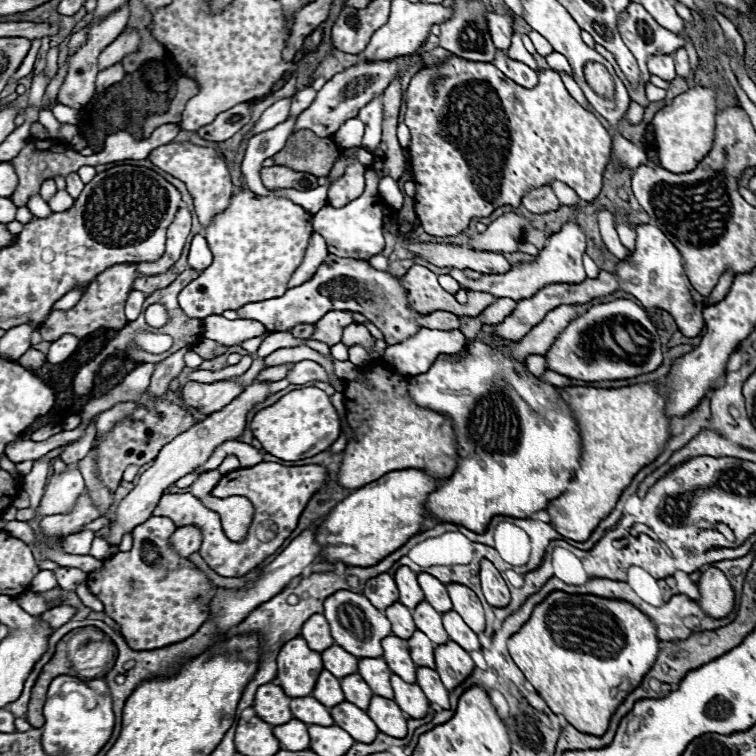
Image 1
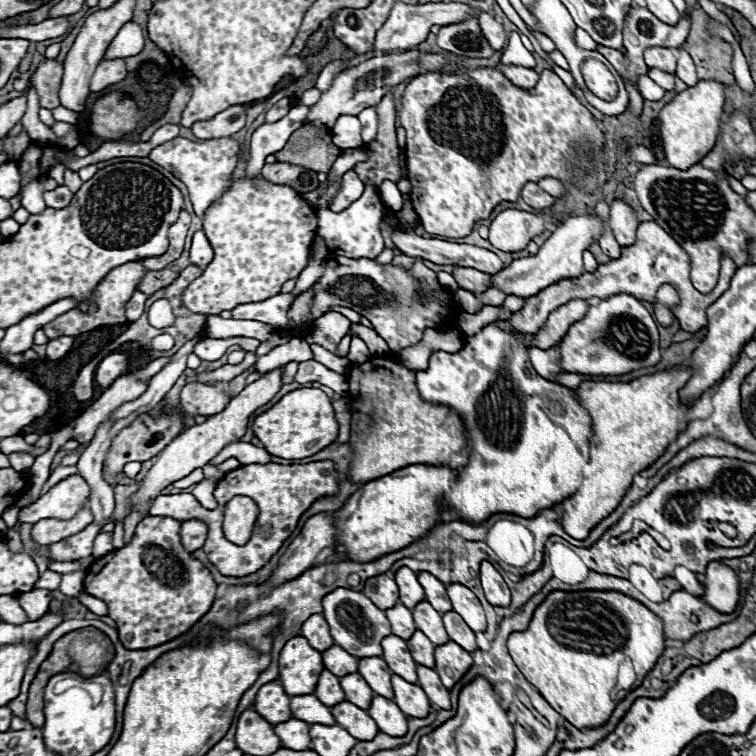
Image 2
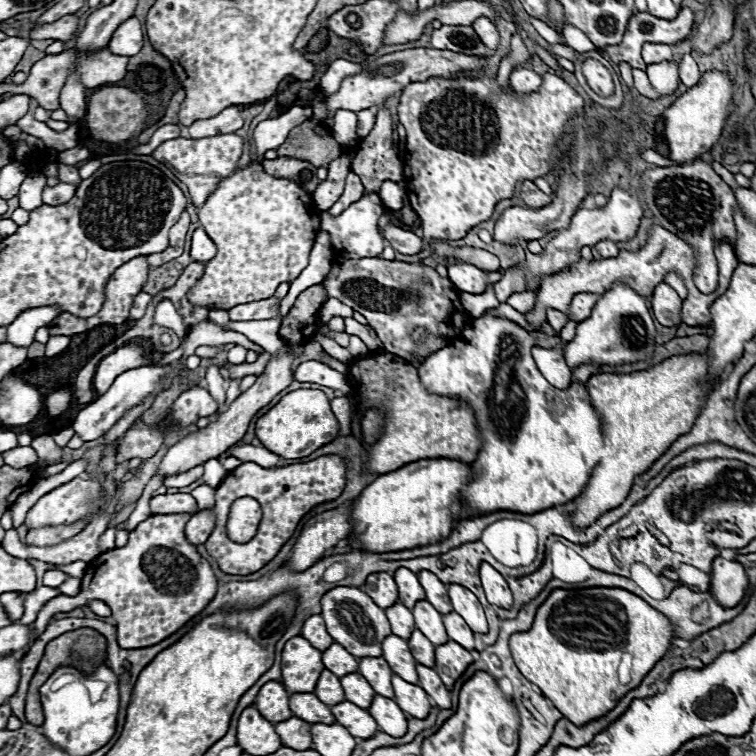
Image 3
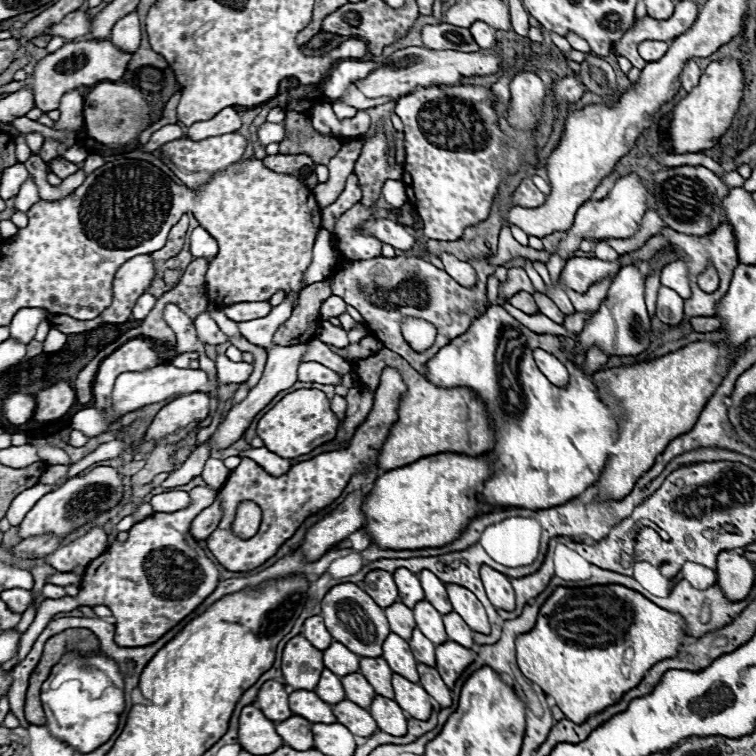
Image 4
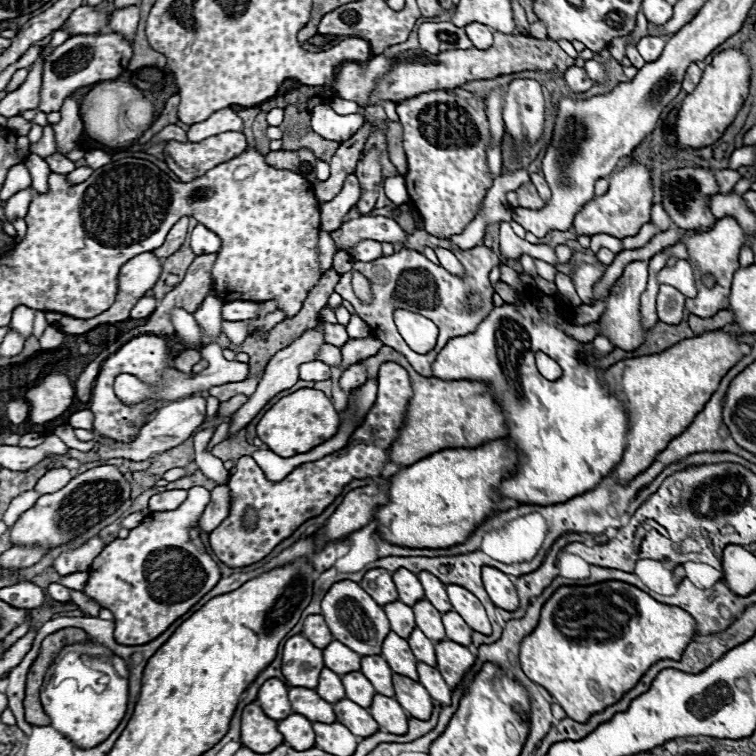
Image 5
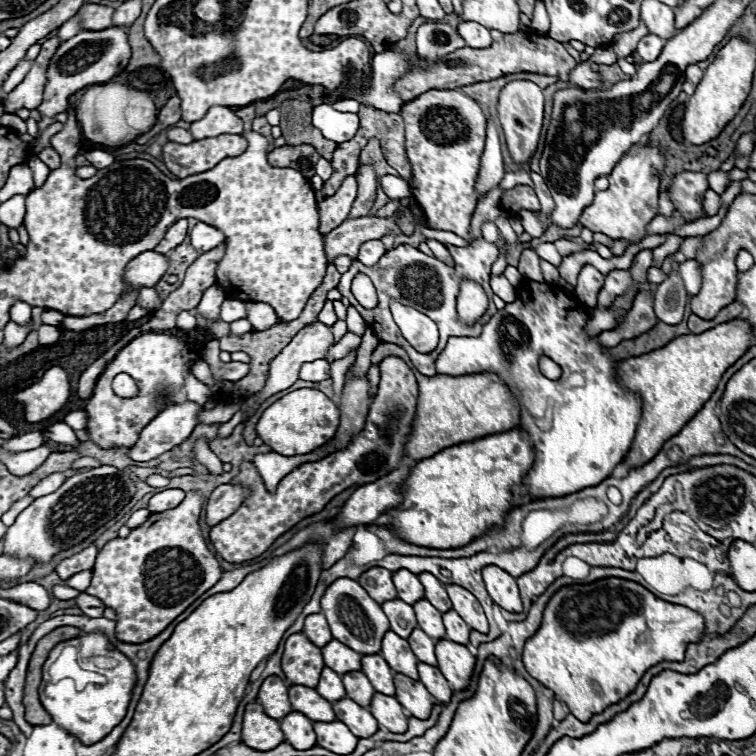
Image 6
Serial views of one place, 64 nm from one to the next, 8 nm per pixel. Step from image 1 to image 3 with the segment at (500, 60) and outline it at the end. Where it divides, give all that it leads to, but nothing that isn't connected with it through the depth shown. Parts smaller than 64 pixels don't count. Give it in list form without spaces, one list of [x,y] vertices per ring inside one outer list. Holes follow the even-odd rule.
[[[514,68],[510,74],[510,86],[518,92],[518,94],[528,94],[528,92],[536,92],[542,84],[542,78],[528,68]]]

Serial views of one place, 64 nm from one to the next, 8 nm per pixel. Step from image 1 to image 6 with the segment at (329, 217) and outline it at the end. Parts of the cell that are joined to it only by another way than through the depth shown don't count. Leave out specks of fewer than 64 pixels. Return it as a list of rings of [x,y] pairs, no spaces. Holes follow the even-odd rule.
[[[368,240],[366,244],[360,246],[360,252],[358,252],[356,260],[360,260],[366,266],[374,266],[384,252],[386,250],[384,250],[384,244],[380,240]]]

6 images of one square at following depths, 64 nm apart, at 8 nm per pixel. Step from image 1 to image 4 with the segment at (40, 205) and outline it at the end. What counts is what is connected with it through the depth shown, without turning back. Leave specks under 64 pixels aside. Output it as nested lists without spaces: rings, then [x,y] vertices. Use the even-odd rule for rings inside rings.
[[[28,178],[28,180],[20,186],[20,192],[18,192],[16,198],[14,198],[14,208],[20,210],[20,212],[28,212],[38,200],[40,200],[40,196],[38,196],[38,186],[34,184],[34,178]]]

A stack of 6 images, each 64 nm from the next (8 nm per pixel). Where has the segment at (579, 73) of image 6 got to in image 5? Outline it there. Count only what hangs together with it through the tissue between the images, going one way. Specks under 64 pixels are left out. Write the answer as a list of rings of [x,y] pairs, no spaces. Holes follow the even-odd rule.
[[[570,66],[564,74],[564,80],[566,80],[566,86],[568,86],[570,94],[580,94],[580,92],[586,92],[588,88],[592,88],[592,80],[586,76],[584,68]]]

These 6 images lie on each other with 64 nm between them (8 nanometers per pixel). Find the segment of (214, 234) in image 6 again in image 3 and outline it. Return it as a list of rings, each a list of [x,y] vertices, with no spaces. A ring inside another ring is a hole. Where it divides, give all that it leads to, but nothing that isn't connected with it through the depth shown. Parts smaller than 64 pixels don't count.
[[[196,228],[194,234],[192,234],[192,250],[190,250],[192,260],[198,260],[198,262],[206,264],[214,258],[214,254],[216,254],[214,242],[206,236],[204,228]]]

